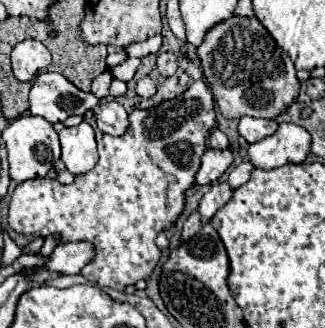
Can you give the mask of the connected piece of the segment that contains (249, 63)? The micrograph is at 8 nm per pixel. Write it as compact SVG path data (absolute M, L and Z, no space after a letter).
M230 16L212 26L196 48L204 78L224 118L276 118L290 108L300 90L296 68L256 16Z

